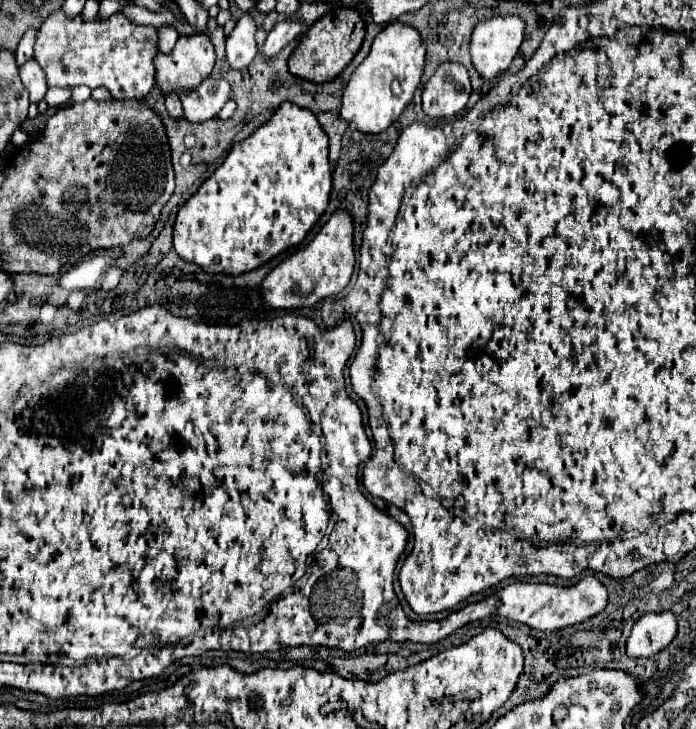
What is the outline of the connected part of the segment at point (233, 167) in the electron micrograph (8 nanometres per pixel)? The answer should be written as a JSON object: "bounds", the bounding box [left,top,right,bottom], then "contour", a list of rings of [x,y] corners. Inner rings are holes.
{"bounds":[173,102,331,274],"contour":[[[283,102],[277,112],[273,114],[273,118],[269,122],[265,122],[261,128],[257,128],[251,136],[247,136],[245,140],[237,142],[225,162],[201,184],[201,188],[197,190],[195,196],[191,196],[183,206],[181,210],[177,212],[177,220],[175,220],[175,226],[173,226],[173,248],[175,252],[189,260],[189,262],[197,262],[199,266],[203,266],[203,270],[209,270],[209,272],[221,272],[221,274],[241,274],[241,272],[249,272],[249,270],[255,270],[257,266],[269,262],[271,258],[275,258],[277,254],[281,254],[283,250],[291,248],[291,246],[297,246],[305,236],[307,232],[313,228],[313,224],[319,220],[319,216],[327,210],[327,204],[329,204],[329,192],[331,192],[331,164],[329,164],[329,138],[327,134],[323,132],[323,128],[319,126],[317,122],[317,116],[309,110],[309,108],[301,108],[297,104],[289,104],[289,102]]]}

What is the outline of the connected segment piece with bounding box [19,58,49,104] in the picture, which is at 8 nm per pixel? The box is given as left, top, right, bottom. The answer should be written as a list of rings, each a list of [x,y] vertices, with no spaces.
[[[27,60],[21,68],[21,80],[25,84],[25,88],[29,90],[29,96],[31,96],[31,102],[41,102],[47,94],[47,80],[45,80],[45,72],[41,70],[41,66],[37,64],[37,60]]]

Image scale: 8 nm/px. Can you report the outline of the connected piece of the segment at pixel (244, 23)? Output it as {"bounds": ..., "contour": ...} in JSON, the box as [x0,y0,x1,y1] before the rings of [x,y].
{"bounds":[227,14,257,70],"contour":[[[243,14],[237,22],[235,28],[227,36],[227,62],[235,70],[243,70],[251,64],[251,60],[257,54],[257,42],[255,42],[255,20],[249,14]]]}

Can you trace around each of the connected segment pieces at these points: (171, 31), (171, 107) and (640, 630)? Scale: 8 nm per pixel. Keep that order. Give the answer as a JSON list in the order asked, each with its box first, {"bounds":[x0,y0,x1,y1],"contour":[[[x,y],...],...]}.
[{"bounds":[159,26,179,54],"contour":[[[163,26],[159,28],[159,52],[163,54],[169,54],[171,52],[171,46],[175,46],[179,34],[173,26]]]},{"bounds":[165,92,183,120],"contour":[[[169,92],[169,94],[165,94],[165,104],[167,104],[167,110],[169,110],[169,114],[171,114],[175,120],[183,118],[181,100],[179,100],[179,96],[177,96],[175,92]]]},{"bounds":[625,612,677,658],"contour":[[[651,612],[641,616],[625,642],[631,658],[647,658],[667,648],[677,636],[677,620],[673,612]]]}]

